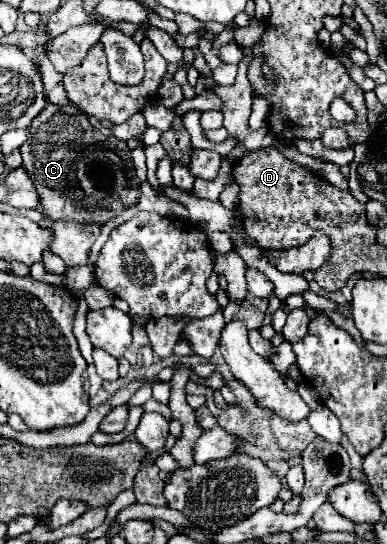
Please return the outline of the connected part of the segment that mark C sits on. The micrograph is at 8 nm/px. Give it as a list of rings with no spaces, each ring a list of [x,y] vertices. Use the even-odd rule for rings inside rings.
[[[49,104],[39,112],[19,150],[23,168],[39,192],[41,212],[51,220],[105,224],[139,202],[141,180],[135,176],[126,142],[114,136],[105,141],[105,136],[89,122],[89,116],[69,104]],[[105,148],[118,153],[127,164],[115,152]]]

